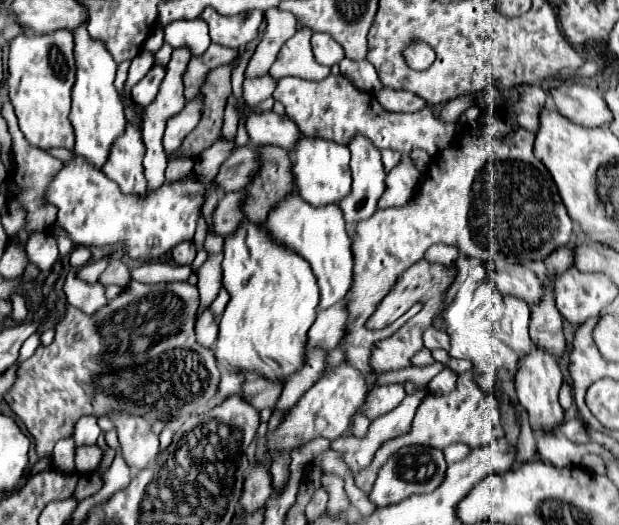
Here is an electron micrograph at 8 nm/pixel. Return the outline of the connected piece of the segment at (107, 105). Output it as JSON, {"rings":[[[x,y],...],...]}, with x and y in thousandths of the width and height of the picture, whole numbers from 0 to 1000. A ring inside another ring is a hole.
{"rings":[[[139,42],[120,53],[116,65],[120,65],[120,114],[123,114],[123,156],[116,171],[116,210],[113,210],[113,232],[123,248],[120,286],[155,320],[165,320],[181,270],[197,255],[204,240],[200,202],[184,168],[187,118],[184,110],[178,110],[178,99],[171,95],[171,88],[165,88],[165,80],[145,72]]]}

